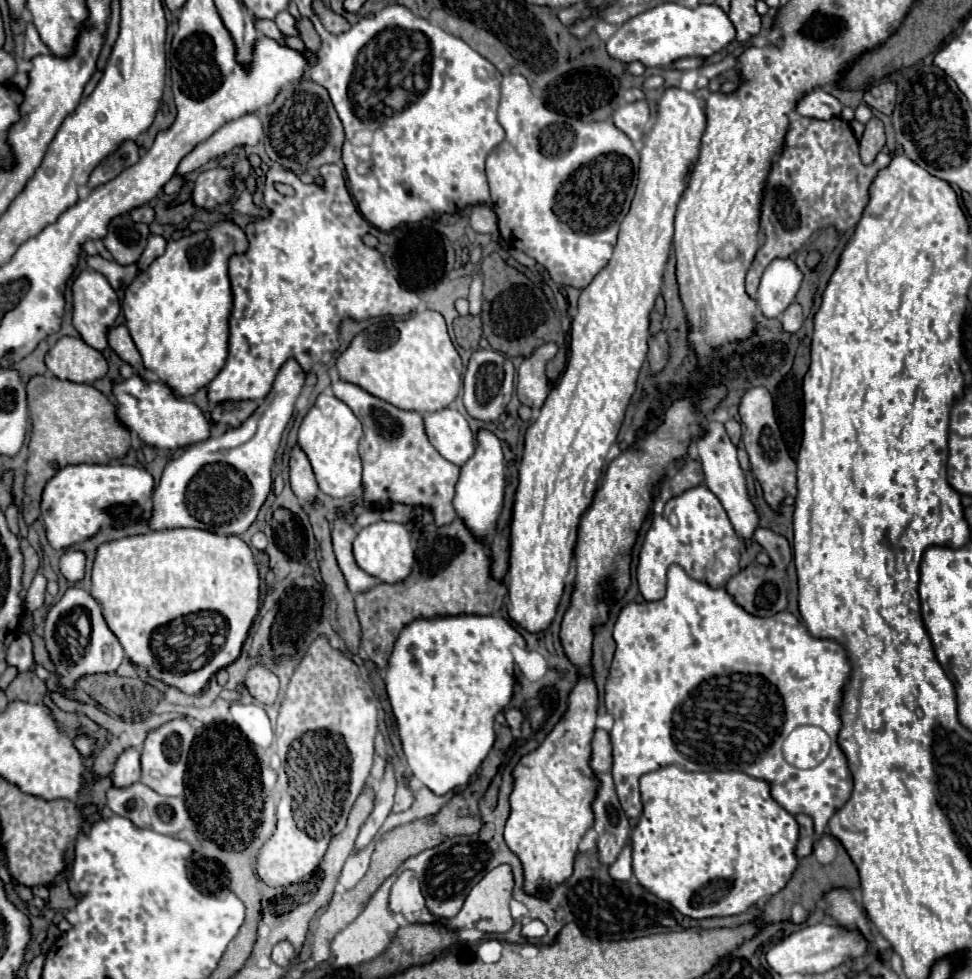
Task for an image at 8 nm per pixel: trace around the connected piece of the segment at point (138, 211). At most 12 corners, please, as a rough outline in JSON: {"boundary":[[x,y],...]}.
{"boundary":[[148,204],[132,208],[134,222],[154,222],[154,210]]}

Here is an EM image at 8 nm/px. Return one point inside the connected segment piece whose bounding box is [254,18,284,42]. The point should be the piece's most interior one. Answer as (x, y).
(267, 27)

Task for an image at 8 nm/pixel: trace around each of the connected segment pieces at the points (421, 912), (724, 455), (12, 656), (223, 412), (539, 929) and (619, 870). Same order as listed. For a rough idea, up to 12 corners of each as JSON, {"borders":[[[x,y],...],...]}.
{"borders":[[[404,870],[390,890],[388,908],[408,924],[436,924],[420,882]],[[724,424],[696,442],[706,486],[740,538],[760,526]],[[18,636],[6,654],[18,672],[32,668],[32,642]],[[254,400],[212,406],[216,426],[238,426],[254,410]],[[540,920],[522,926],[524,938],[542,938],[546,926]],[[630,846],[622,850],[610,876],[618,882],[628,882],[630,870]]]}

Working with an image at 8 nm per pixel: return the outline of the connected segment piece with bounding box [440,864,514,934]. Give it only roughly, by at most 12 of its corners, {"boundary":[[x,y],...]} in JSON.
{"boundary":[[490,870],[442,926],[508,932],[512,870]]}

